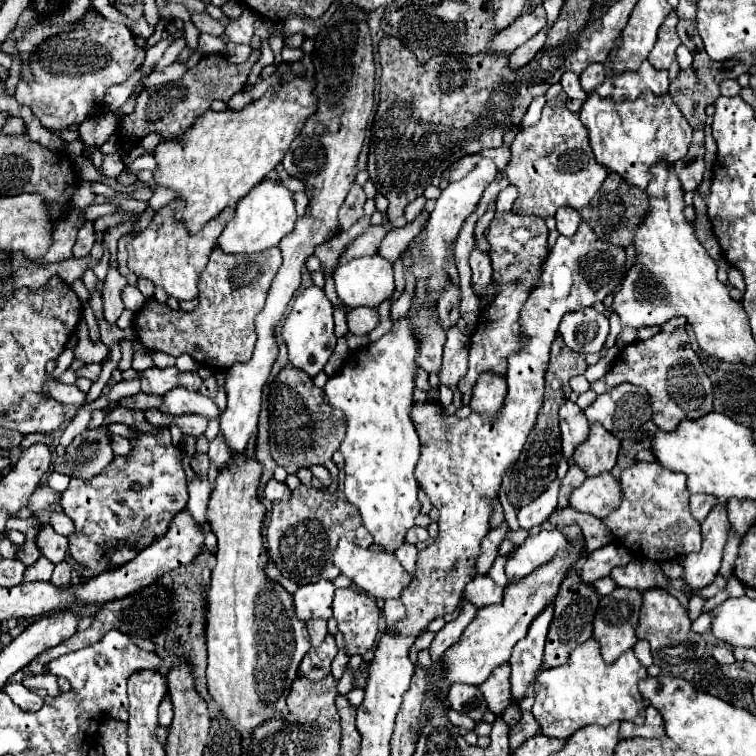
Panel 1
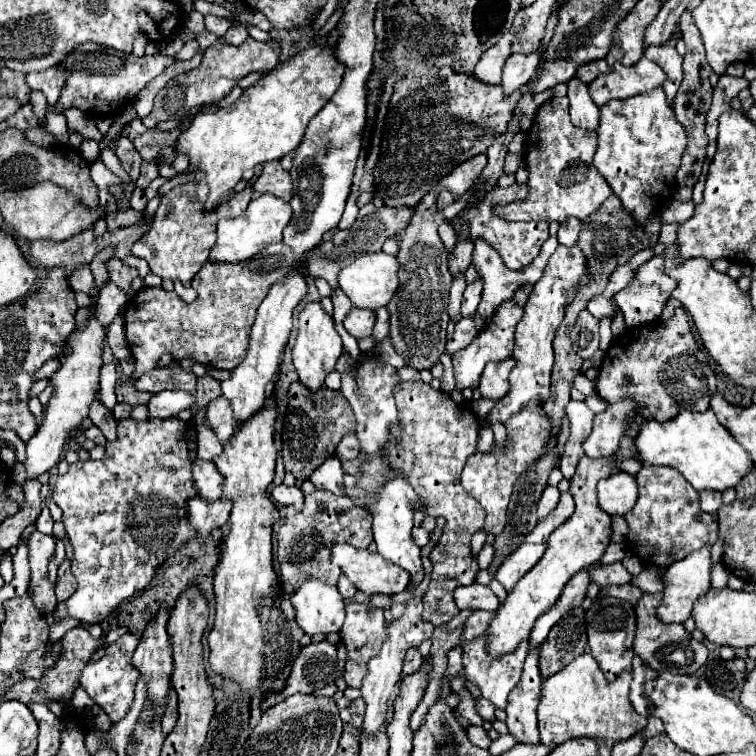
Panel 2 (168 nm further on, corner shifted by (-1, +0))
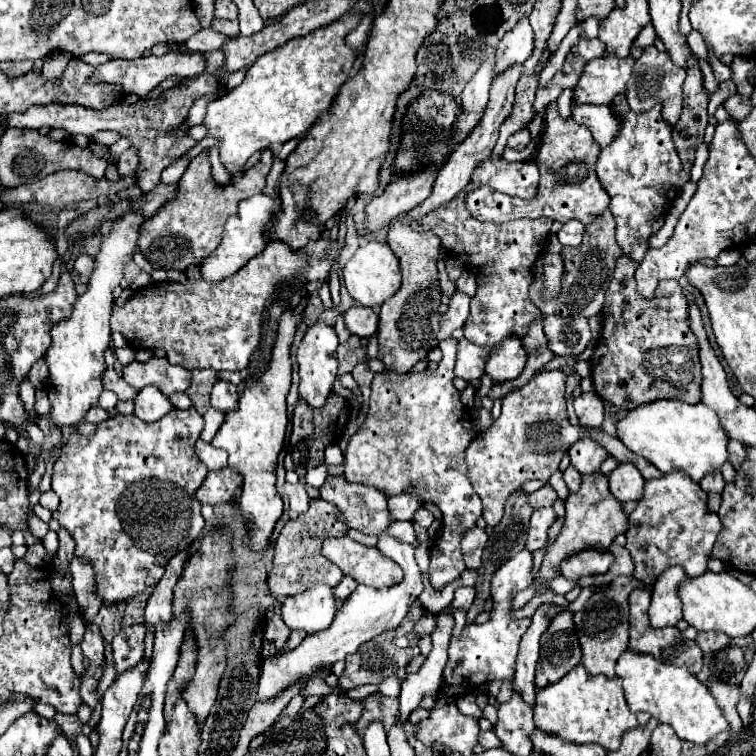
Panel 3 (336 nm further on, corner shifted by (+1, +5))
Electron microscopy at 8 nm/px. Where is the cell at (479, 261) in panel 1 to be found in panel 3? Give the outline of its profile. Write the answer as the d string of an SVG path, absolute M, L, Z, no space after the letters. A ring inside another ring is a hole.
M455 292L451 302L449 302L449 310L441 316L441 326L439 326L439 334L437 338L439 340L445 340L445 338L451 338L451 332L455 328L461 328L469 316L469 302L471 298L465 296L463 292Z

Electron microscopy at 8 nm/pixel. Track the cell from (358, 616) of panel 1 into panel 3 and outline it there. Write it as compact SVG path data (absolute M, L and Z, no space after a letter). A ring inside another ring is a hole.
M415 602L415 604L411 605L408 615L401 622L401 626L397 626L397 630L379 634L379 636L373 638L371 642L363 644L355 656L345 658L345 670L343 670L343 674L339 676L339 686L345 688L345 690L349 690L349 688L363 686L363 684L379 684L379 682L383 682L387 676L397 676L397 678L403 682L405 676L407 676L407 672L405 672L407 662L409 662L413 656L419 656L419 654L421 654L421 650L419 650L419 646L417 646L419 636L415 634L413 628L421 616L422 610L422 604ZM369 648L373 648L373 656L367 656Z

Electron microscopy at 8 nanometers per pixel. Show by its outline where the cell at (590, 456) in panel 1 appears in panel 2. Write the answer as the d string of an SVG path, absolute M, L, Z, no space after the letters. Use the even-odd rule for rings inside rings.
M615 455L603 457L603 459L591 459L591 457L581 457L577 463L577 471L571 479L571 495L575 499L575 513L561 525L557 527L551 537L549 537L549 547L541 561L523 577L519 583L509 591L507 599L501 603L497 609L495 617L489 621L489 627L485 631L487 635L487 653L493 659L499 659L501 655L513 653L521 641L531 637L531 627L535 627L535 621L539 615L549 611L567 581L583 567L593 565L603 551L609 545L609 535L611 535L611 517L599 509L597 505L597 481L603 477L609 477L615 469Z

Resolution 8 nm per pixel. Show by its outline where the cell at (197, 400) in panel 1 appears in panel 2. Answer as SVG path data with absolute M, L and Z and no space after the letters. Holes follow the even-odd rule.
M161 391L151 397L147 407L149 407L149 417L169 419L183 409L193 409L195 397L187 391Z

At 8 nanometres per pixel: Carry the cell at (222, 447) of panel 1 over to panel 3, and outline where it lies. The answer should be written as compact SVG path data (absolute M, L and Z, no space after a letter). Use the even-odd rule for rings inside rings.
M217 380L213 390L211 390L211 404L213 408L221 410L223 414L227 414L229 410L237 408L237 400L239 400L239 386L227 382L227 380Z

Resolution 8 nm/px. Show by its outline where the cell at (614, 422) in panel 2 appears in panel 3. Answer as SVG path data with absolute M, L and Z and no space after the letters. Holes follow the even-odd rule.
M583 438L571 446L569 458L571 464L579 470L579 474L595 474L607 458L607 452L591 438Z

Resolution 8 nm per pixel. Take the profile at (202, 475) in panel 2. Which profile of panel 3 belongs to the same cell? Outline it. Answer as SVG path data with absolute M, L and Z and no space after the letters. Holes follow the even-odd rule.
M201 438L195 444L197 448L197 456L201 458L201 462L209 468L209 470L221 470L227 466L227 454L225 450L217 450L215 446L211 446L209 442L203 442Z

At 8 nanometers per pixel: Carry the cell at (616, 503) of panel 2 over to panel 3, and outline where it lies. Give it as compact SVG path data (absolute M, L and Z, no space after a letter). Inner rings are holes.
M619 464L609 474L609 488L611 488L613 496L621 502L641 500L643 484L645 484L645 478L639 474L639 470L633 464Z

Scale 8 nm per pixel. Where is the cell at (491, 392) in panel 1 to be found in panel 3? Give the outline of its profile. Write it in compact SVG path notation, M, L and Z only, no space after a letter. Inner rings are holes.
M505 338L501 344L497 344L487 360L485 372L495 380L495 382L505 382L517 378L527 362L527 354L521 346L521 338Z

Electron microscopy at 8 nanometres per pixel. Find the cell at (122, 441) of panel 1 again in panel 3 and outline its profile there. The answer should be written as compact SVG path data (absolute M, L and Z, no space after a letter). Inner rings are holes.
M93 406L93 408L85 414L85 418L83 418L81 422L93 422L93 424L99 424L99 422L105 422L107 418L109 418L109 414L107 414L103 408Z

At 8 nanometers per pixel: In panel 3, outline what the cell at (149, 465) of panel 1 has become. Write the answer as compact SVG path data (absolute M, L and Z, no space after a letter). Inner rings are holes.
M191 406L187 410L173 408L167 416L163 416L157 422L151 422L151 424L139 420L135 414L129 414L129 416L117 414L117 416L111 416L109 420L97 424L97 428L95 428L95 432L91 436L83 436L83 434L73 432L69 436L69 440L63 444L59 460L55 462L55 468L53 468L53 490L61 498L61 504L59 504L59 510L57 510L57 520L75 538L75 544L77 544L75 554L85 558L89 564L93 564L95 574L97 574L97 596L101 600L121 602L121 600L127 600L127 598L131 598L131 596L135 596L135 594L139 594L139 592L143 592L147 588L153 588L161 580L161 576L165 574L167 562L177 552L189 548L201 536L205 520L201 516L201 502L197 502L197 498L195 498L195 492L197 492L197 488L201 486L201 482L203 482L203 478L207 474L207 466L195 454L195 442L197 442L201 430L203 430L203 416Z

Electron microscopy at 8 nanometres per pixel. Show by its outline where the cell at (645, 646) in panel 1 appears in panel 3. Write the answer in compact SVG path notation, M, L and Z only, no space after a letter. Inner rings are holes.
M625 650L617 660L617 676L623 682L625 700L631 712L649 712L655 720L669 724L677 732L677 736L687 742L705 744L717 734L729 730L729 724L709 690L681 666L665 664L651 654Z

